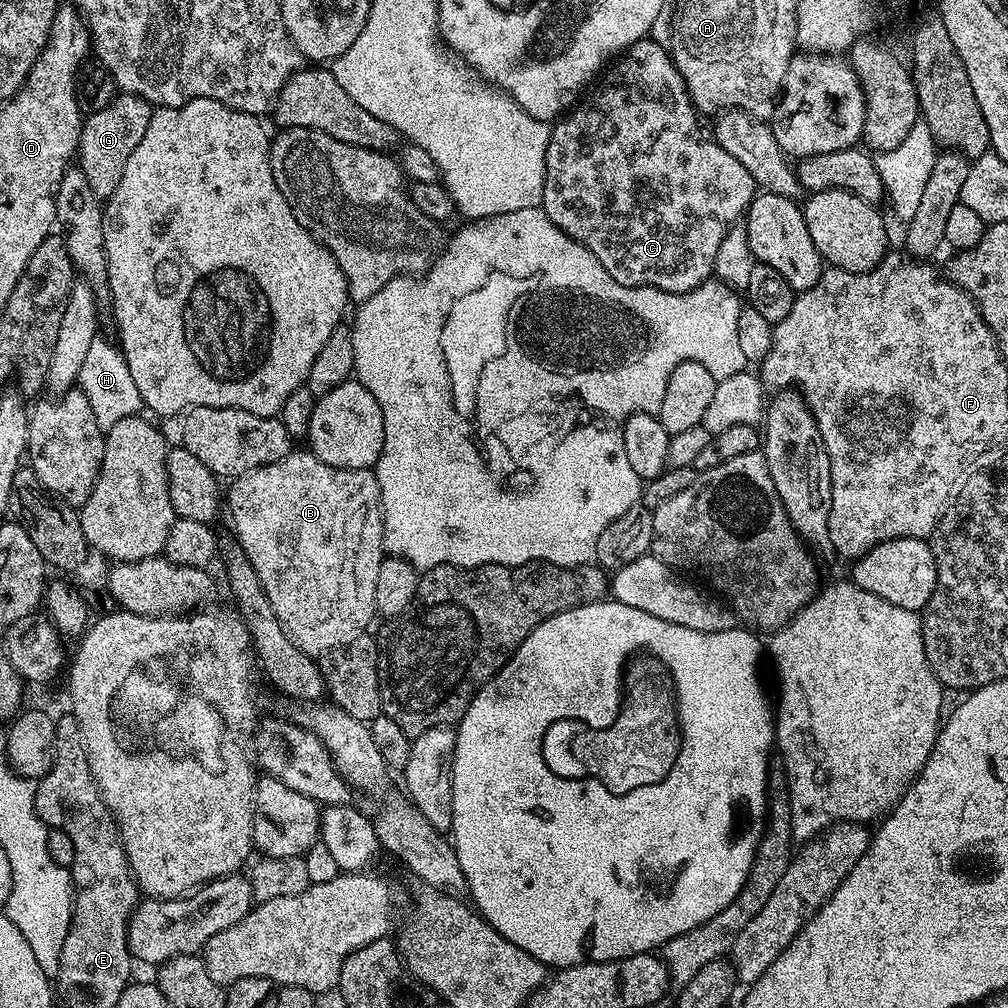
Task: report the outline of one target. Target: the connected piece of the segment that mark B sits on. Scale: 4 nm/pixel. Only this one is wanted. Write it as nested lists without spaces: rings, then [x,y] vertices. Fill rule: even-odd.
[[[293,450],[281,458],[277,464],[267,464],[235,477],[231,481],[232,489],[226,492],[226,512],[232,515],[234,539],[240,543],[246,558],[250,558],[250,566],[258,574],[262,587],[266,590],[266,598],[270,598],[270,606],[274,606],[274,614],[278,614],[278,622],[282,622],[282,630],[286,630],[286,638],[298,646],[306,654],[314,658],[323,657],[324,653],[334,650],[334,646],[342,646],[355,636],[369,631],[368,623],[377,615],[374,602],[374,589],[378,583],[378,566],[386,555],[384,551],[384,511],[380,505],[378,478],[371,468],[335,468],[319,460],[311,450]]]

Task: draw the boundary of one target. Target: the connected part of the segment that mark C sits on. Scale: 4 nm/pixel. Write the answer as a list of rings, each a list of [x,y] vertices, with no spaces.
[[[660,42],[648,43],[631,44],[628,51],[603,73],[599,83],[571,111],[559,117],[551,125],[550,146],[546,146],[546,174],[544,175],[542,207],[544,213],[556,226],[567,236],[574,238],[582,246],[586,246],[590,254],[594,254],[594,258],[598,258],[598,262],[606,266],[606,274],[610,274],[614,282],[631,288],[661,288],[667,292],[693,292],[698,285],[703,284],[713,275],[718,246],[722,246],[722,238],[726,238],[729,228],[739,221],[736,219],[739,216],[741,219],[747,213],[748,207],[752,205],[752,199],[758,195],[758,189],[750,170],[735,163],[732,156],[726,154],[726,150],[722,150],[722,146],[717,144],[715,139],[699,140],[696,136],[688,136],[688,128],[694,127],[698,119],[698,113],[693,108],[691,100],[688,99],[688,87],[684,84],[684,79],[680,77],[680,72],[673,64],[665,45]]]

